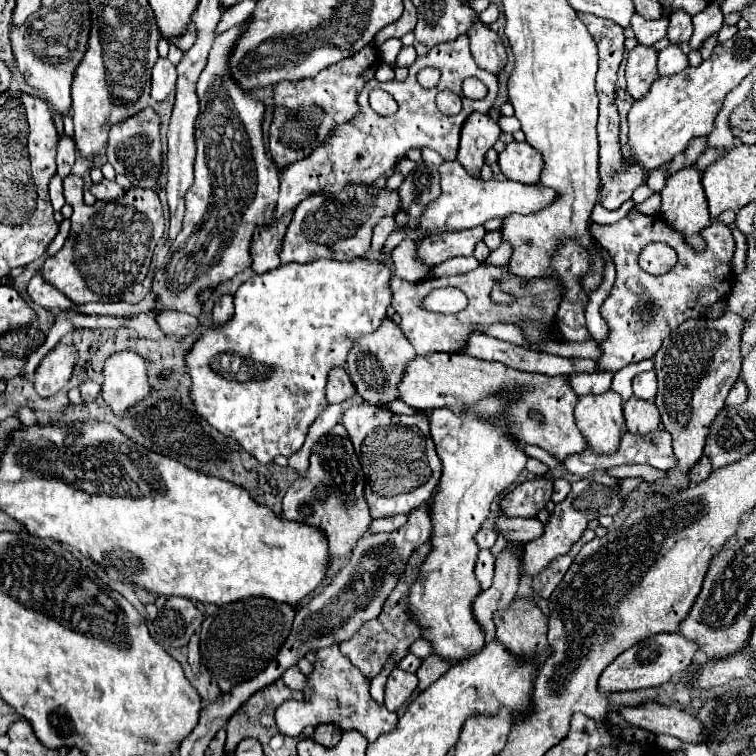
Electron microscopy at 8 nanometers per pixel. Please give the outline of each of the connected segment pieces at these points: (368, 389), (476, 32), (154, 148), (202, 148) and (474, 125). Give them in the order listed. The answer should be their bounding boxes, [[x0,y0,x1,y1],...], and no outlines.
[[347,319,415,405],[467,19,507,73],[107,107,161,189],[155,23,279,317],[457,113,501,175]]

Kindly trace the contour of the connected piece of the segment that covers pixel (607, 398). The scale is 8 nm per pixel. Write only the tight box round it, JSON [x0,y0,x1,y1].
[575,389,625,453]

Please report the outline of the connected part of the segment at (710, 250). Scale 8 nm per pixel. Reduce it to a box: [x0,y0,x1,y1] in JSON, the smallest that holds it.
[591,209,733,371]

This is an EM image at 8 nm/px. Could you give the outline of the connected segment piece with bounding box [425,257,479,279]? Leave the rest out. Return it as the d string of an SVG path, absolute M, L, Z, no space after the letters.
M453 257L447 259L445 263L433 267L429 271L429 275L425 279L433 279L433 277L449 277L449 275L461 275L465 271L471 271L479 265L479 261L475 257Z

